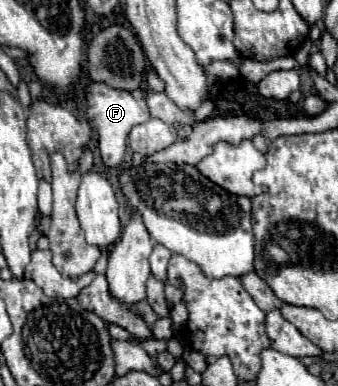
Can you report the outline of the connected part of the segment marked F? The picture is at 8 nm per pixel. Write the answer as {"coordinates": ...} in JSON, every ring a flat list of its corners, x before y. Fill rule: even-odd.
{"coordinates":[[89,82,89,88,87,88,87,120,99,132,99,148,101,148,103,162,107,166,119,166,123,162,125,142,127,142,129,130,133,126,149,120,149,108,145,104,145,98,135,100,125,90,113,90,111,86,105,86,105,84,99,84,99,82]]}

